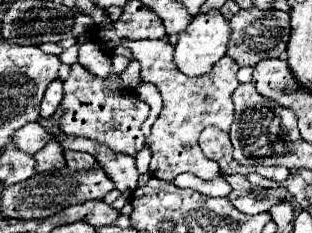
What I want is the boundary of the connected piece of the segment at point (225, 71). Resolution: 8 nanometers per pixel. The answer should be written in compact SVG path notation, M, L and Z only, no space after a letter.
M122 41L122 45L128 47L140 63L142 81L156 85L164 99L162 115L156 119L156 123L152 125L152 135L146 139L146 147L152 151L150 173L164 181L172 181L176 175L184 171L190 171L206 181L216 179L220 175L220 167L202 153L202 149L198 147L198 137L202 129L208 125L229 132L234 121L232 93L240 85L236 79L236 71L240 67L230 57L222 57L222 61L214 67L214 73L210 73L210 77L186 77L172 61L174 47L170 43Z

